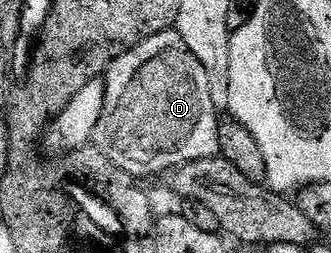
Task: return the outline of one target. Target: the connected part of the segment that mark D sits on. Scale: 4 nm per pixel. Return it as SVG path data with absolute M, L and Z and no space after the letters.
M177 31L161 32L115 55L104 73L104 83L104 108L96 122L92 144L120 170L135 178L158 176L161 172L173 173L175 168L193 160L219 155L220 116L214 113L216 105L210 97L208 74L204 74L204 66L196 62L196 54L184 46L184 38L180 38Z

